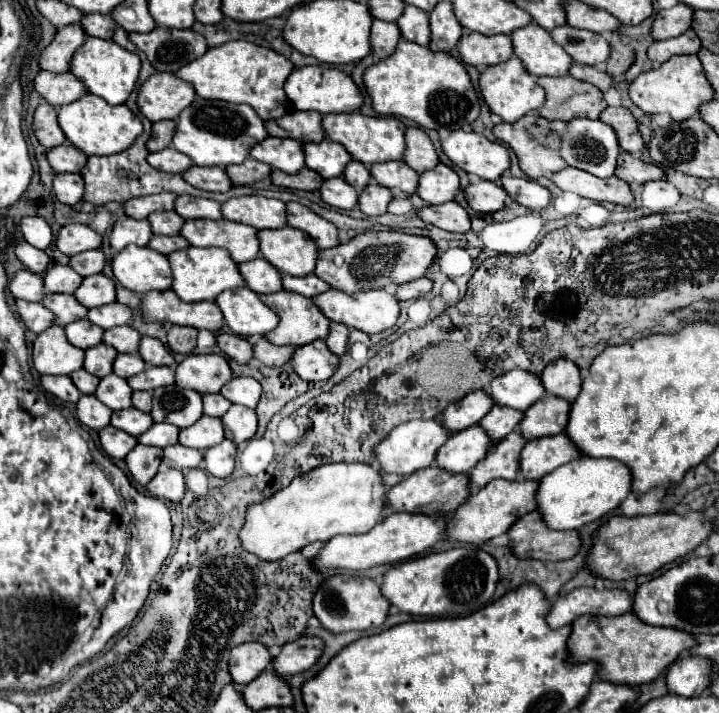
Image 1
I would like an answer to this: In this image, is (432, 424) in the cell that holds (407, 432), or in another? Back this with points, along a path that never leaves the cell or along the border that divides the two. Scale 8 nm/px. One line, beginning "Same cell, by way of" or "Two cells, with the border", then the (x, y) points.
Same cell, by way of (419, 428)

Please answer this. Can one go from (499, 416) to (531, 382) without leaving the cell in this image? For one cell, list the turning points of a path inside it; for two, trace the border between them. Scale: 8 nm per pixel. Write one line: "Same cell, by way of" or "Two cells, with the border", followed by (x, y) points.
Two cells, with the border (497, 404), (513, 407), (514, 409), (519, 409), (520, 411), (525, 412)

